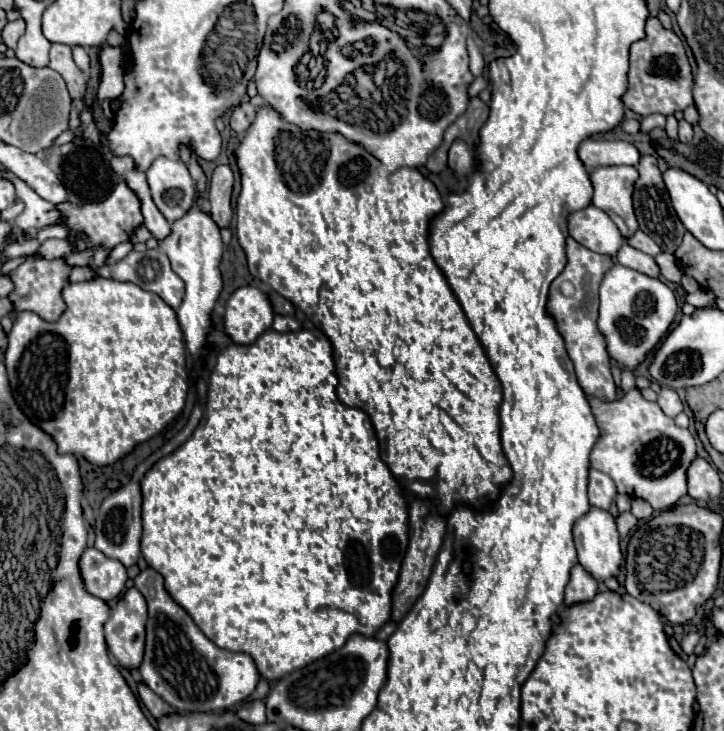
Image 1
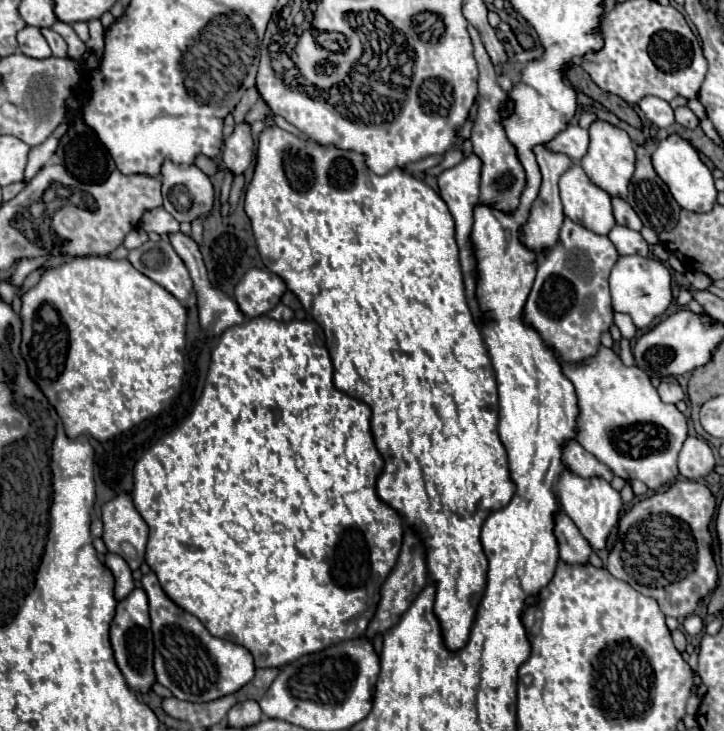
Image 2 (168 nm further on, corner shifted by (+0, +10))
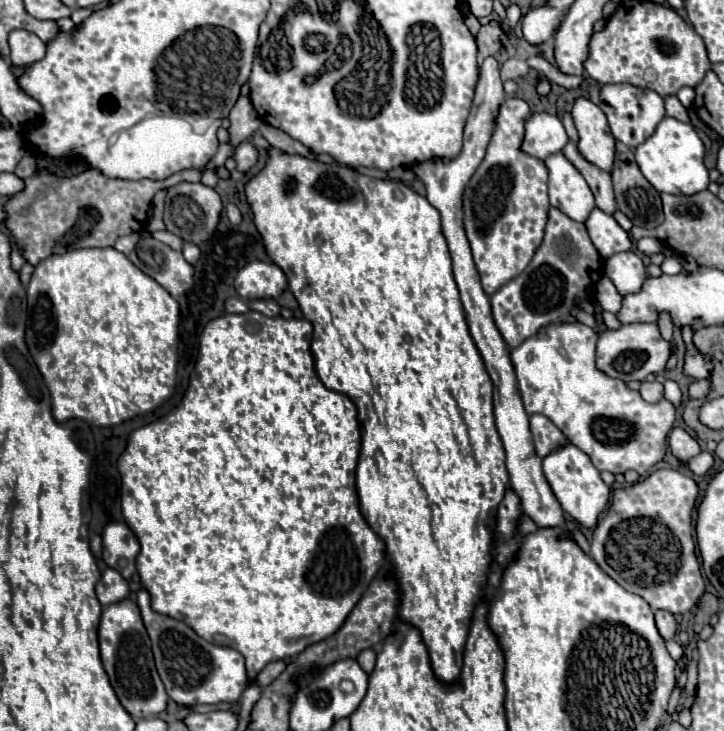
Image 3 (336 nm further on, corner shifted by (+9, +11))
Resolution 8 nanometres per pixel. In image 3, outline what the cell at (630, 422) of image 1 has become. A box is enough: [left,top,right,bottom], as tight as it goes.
[510,323,676,477]

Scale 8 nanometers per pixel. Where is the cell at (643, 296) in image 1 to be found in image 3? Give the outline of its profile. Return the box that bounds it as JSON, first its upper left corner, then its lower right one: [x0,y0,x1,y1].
[606,251,646,295]

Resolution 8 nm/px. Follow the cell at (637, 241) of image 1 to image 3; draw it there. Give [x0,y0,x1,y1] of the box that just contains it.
[562,141,616,213]

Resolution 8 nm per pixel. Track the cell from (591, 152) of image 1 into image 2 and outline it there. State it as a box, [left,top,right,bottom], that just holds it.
[547,124,589,160]

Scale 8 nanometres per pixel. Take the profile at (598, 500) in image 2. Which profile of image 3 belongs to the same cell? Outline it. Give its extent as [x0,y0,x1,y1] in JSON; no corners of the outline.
[542,443,610,527]

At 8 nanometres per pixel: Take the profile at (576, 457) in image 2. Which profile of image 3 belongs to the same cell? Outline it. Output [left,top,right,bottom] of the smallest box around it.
[530,413,566,457]

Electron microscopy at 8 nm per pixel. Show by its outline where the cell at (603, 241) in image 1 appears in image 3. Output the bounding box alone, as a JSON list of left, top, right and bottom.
[544,153,594,221]

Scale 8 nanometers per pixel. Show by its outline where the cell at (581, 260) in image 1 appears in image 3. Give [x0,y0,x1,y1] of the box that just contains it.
[490,207,602,347]

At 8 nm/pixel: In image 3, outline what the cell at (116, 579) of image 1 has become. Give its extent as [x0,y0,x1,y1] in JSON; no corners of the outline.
[96,569,130,607]

